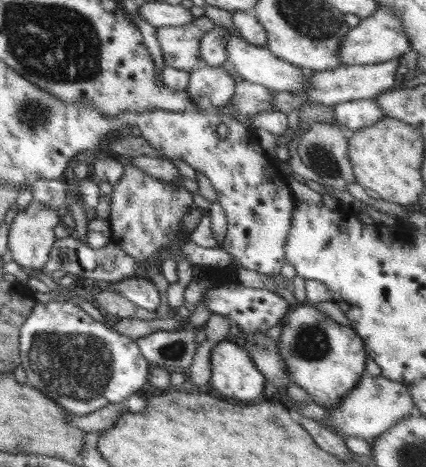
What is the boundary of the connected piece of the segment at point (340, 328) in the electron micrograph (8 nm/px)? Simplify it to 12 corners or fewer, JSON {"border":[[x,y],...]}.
{"border":[[307,301],[277,344],[289,381],[336,407],[364,375],[352,328]]}

